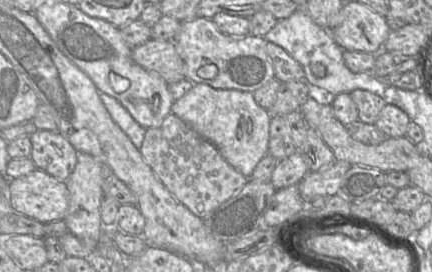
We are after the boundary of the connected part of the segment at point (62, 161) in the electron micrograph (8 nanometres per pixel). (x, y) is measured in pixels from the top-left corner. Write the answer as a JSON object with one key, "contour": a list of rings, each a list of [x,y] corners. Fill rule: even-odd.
{"contour":[[[36,130],[29,137],[36,168],[66,181],[76,166],[77,150],[58,132]]]}

